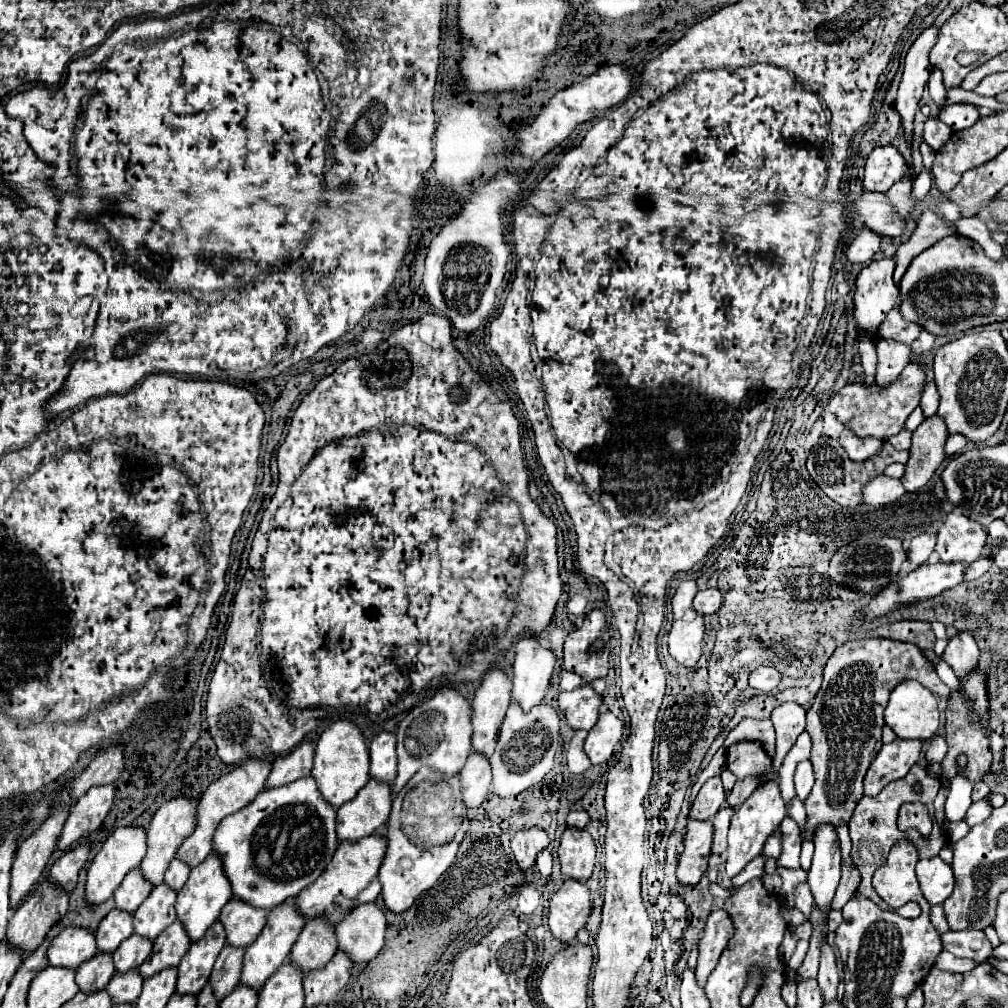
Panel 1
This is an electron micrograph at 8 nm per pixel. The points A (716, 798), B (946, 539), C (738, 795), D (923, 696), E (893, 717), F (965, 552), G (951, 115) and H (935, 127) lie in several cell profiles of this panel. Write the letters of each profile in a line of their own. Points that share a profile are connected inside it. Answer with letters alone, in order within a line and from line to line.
A
B F
C
D E
G
H

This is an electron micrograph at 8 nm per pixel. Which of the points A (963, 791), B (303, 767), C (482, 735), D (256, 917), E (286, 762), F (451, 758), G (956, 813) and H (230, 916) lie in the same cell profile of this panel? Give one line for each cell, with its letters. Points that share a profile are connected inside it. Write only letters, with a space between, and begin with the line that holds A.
A G
B E
C
D H
F

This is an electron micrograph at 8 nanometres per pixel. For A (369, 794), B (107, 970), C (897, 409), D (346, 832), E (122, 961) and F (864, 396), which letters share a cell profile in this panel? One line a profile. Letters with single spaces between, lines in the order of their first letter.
A D
B
C F
E

